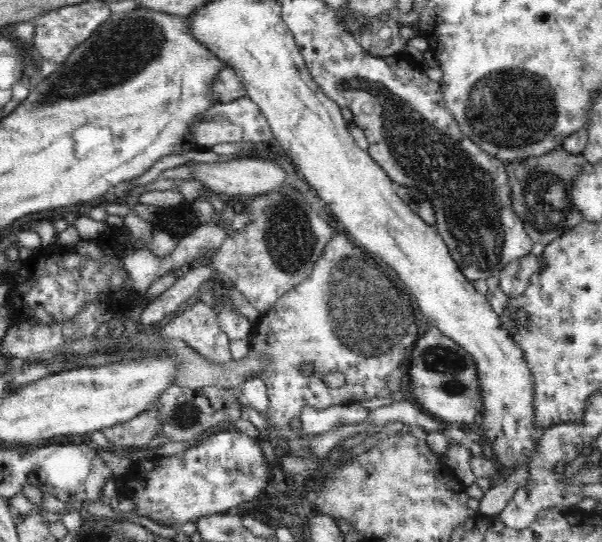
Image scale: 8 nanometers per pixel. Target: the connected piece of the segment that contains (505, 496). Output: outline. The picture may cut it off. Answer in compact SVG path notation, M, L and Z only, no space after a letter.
M520 465L513 473L507 474L506 479L500 482L500 485L490 488L485 493L481 499L478 513L490 517L499 516L508 506L516 491L528 481L528 475L530 475L530 471L528 471L527 465Z

